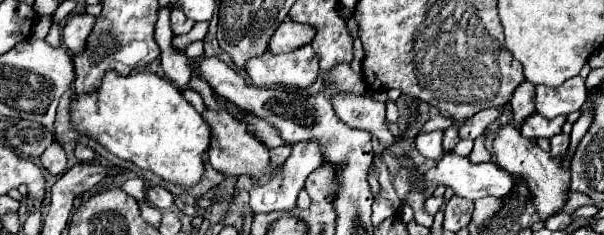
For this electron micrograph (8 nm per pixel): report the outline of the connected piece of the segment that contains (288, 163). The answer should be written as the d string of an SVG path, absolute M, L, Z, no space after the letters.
M309 140L309 142L301 142L301 144L293 144L293 152L291 156L285 160L281 172L265 186L259 186L252 184L251 178L248 176L240 176L237 178L234 192L238 192L240 188L250 188L250 200L249 206L255 214L259 212L273 212L273 210L293 210L295 208L295 202L297 202L297 194L303 190L303 184L305 184L305 178L323 164L323 156L321 156L321 148L317 148L317 140Z

